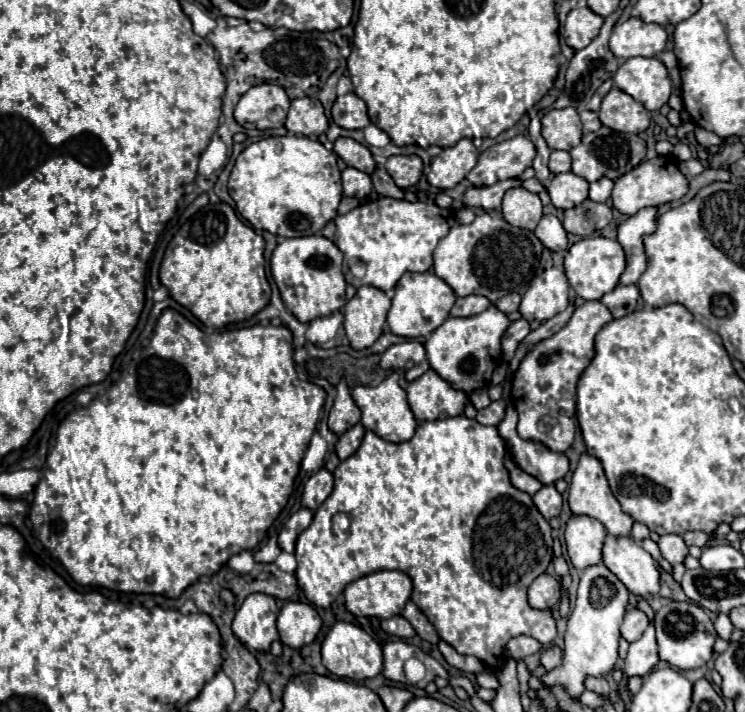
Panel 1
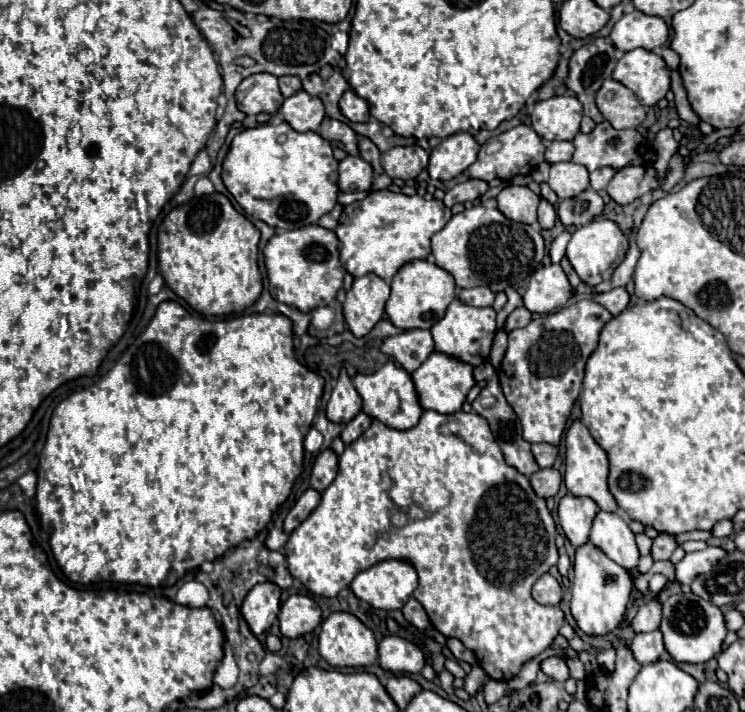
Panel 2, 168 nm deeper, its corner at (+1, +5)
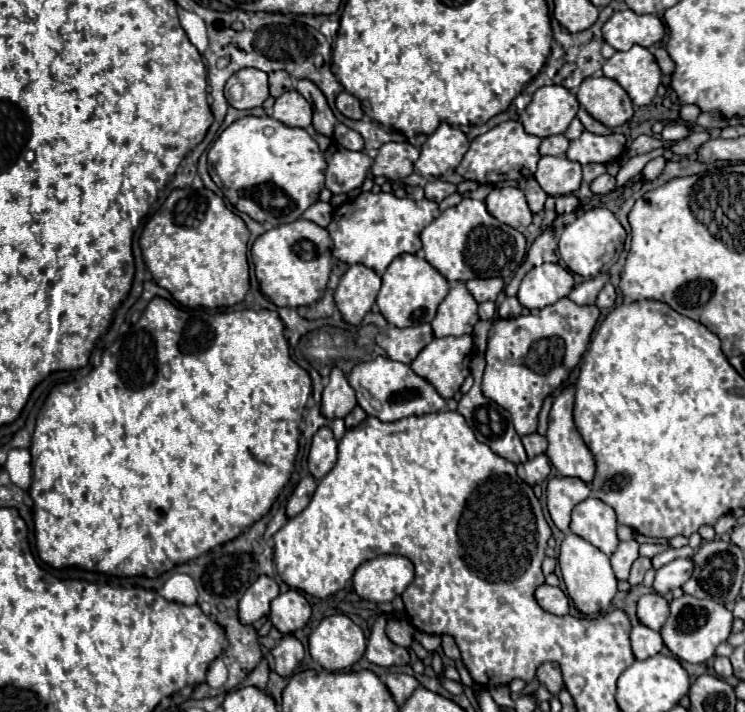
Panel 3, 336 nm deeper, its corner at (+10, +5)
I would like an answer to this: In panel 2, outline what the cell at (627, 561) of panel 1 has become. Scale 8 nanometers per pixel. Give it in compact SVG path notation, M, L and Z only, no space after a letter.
M599 512L593 520L589 540L599 550L603 550L607 558L623 566L627 572L637 568L641 554L635 544L635 534L617 514Z

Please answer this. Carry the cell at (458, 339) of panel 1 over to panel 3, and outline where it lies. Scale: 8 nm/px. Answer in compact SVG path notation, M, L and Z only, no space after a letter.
M456 282L448 296L438 306L438 314L432 320L434 336L462 336L472 334L474 324L478 322L478 304L468 292L464 282Z

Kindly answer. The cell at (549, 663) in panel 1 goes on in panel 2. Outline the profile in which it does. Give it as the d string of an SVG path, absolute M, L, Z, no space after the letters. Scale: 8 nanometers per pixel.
M549 656L541 662L541 670L551 676L555 682L565 682L569 678L569 668L567 662L561 656Z

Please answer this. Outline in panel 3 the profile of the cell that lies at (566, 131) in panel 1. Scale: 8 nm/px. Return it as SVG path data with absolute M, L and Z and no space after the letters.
M542 86L526 108L524 128L538 138L564 134L578 108L576 96L564 86Z

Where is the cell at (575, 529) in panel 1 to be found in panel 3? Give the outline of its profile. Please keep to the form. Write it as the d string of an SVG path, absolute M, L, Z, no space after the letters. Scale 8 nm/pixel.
M554 476L548 480L546 486L546 496L548 496L548 512L554 520L554 524L562 530L570 530L570 510L586 500L590 496L590 486L580 480L580 478L570 478L570 476Z

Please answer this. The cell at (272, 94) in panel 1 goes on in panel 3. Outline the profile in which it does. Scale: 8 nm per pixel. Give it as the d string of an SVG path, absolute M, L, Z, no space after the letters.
M258 68L238 70L230 80L230 84L234 85L228 92L228 104L238 110L250 110L262 106L264 100L268 98L268 74Z

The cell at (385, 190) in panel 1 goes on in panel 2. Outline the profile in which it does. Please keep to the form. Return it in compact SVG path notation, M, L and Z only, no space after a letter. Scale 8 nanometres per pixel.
M361 138L359 140L359 152L361 152L361 158L371 164L371 168L373 168L375 174L383 174L383 168L379 164L379 150L377 150L377 146L371 140Z

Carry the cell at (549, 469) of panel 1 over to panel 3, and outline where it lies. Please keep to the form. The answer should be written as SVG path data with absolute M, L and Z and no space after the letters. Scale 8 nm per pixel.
M538 432L524 436L522 442L524 442L526 454L528 454L530 458L534 458L534 456L538 456L538 454L544 454L544 452L546 452L546 446L548 446L546 438L544 438L542 434L538 434Z

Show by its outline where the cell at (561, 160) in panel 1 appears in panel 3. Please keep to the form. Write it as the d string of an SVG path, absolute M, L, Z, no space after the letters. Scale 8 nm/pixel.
M562 134L560 136L548 136L540 144L540 154L542 156L546 156L546 154L550 154L550 156L564 156L566 150L568 150L568 138L562 136Z

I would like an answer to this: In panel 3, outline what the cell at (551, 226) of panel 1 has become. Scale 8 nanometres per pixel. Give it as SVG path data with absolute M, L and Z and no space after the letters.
M530 178L530 180L524 184L522 190L524 190L524 194L526 194L526 200L528 200L530 210L532 210L534 214L536 214L536 212L542 212L548 194L538 186L538 182L536 182L534 178Z

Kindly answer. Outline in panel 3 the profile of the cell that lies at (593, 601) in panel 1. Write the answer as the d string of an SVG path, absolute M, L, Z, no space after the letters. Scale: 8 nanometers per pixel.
M566 534L564 542L560 546L558 564L562 570L562 578L564 578L568 596L574 600L578 610L592 616L598 612L606 612L610 608L610 602L616 594L616 576L612 572L608 556L602 550L598 550L584 538L578 538L576 534Z

